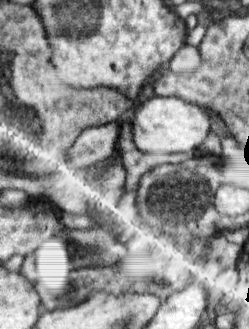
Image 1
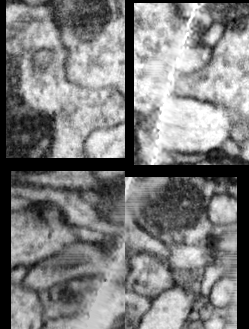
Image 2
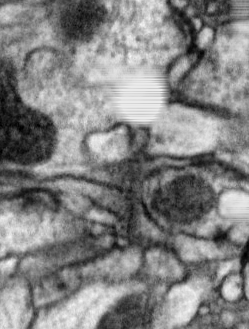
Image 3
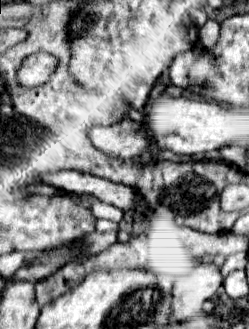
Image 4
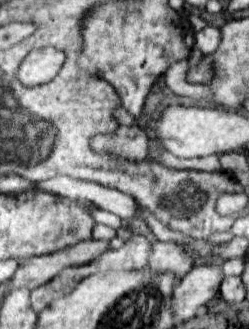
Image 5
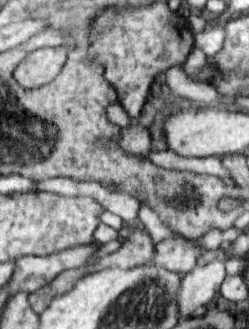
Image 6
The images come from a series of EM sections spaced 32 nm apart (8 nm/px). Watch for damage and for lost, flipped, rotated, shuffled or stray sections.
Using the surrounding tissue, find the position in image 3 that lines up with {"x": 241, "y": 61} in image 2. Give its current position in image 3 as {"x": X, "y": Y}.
{"x": 230, "y": 65}

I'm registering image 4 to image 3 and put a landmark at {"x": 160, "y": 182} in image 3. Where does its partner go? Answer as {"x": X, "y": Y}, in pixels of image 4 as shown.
{"x": 164, "y": 177}

